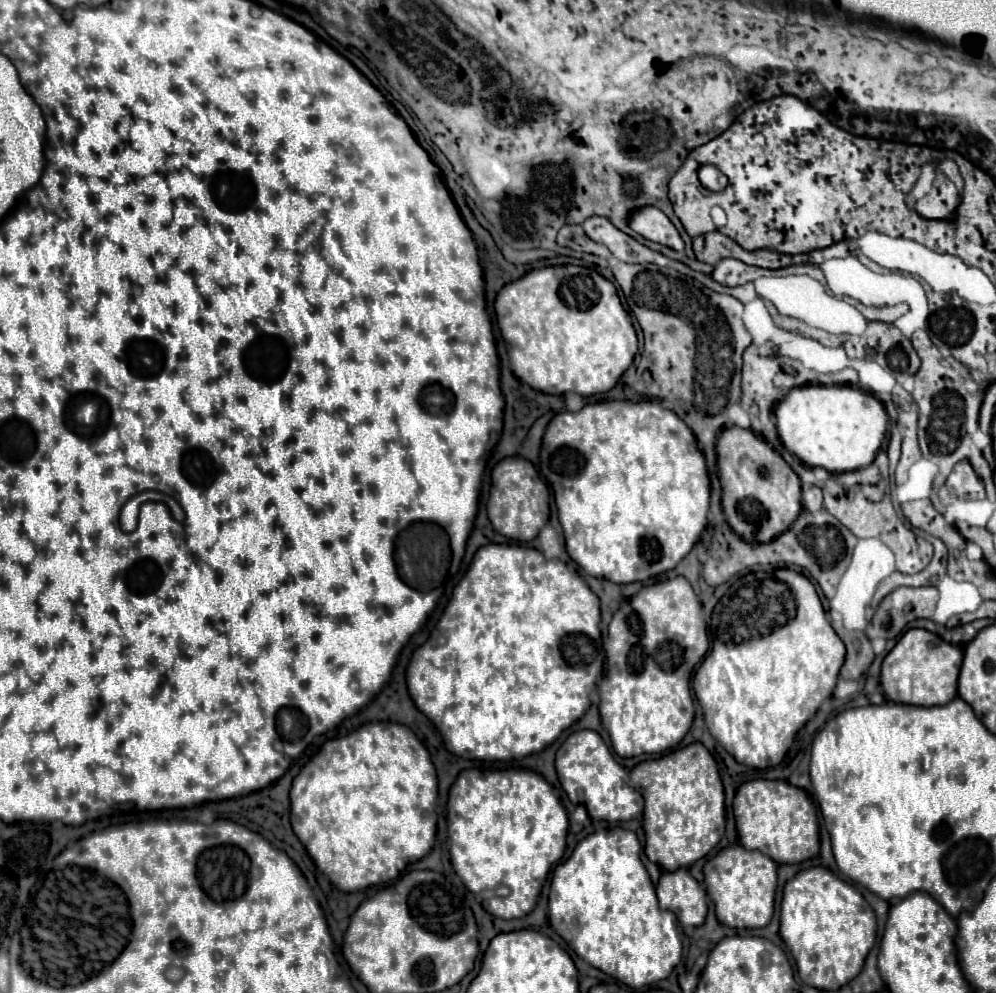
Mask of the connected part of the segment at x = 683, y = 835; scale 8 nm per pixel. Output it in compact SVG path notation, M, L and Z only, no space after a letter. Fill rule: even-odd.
M700 742L636 764L630 780L644 796L644 852L650 862L660 864L664 870L688 868L720 842L726 824L724 790L716 762Z

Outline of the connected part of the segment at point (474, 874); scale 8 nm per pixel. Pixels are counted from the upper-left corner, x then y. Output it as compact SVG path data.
M470 768L458 774L448 796L448 838L450 846L454 846L450 848L450 860L468 890L486 894L482 904L490 914L498 918L522 918L534 908L550 866L562 858L566 848L568 816L564 820L564 814L552 786L532 770L482 772Z

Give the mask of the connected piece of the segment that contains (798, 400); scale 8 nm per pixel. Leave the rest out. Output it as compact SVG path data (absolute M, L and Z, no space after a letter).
M798 386L776 406L776 428L786 450L796 454L806 466L820 466L828 472L850 472L868 466L880 450L888 426L888 414L878 398L852 386Z

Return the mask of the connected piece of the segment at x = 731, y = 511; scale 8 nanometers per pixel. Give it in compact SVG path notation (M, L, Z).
M724 428L718 442L718 474L722 484L722 508L730 528L752 544L770 542L800 514L800 478L766 440L752 430Z

